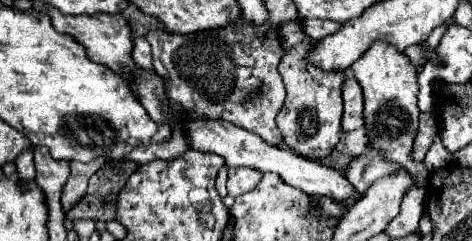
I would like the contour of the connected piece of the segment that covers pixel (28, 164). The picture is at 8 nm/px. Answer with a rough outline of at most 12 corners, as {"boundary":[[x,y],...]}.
{"boundary":[[28,148],[16,158],[20,180],[34,178],[34,150]]}

